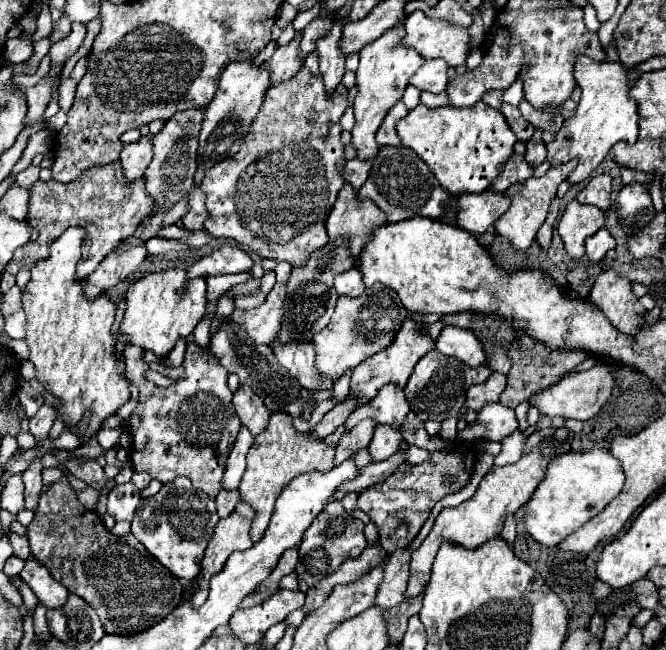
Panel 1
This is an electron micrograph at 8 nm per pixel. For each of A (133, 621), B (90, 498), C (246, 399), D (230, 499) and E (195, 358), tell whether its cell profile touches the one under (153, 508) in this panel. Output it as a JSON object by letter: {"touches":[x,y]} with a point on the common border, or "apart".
{"A":{"touches":[156,558]},"B":"apart","C":"apart","D":{"touches":[216,509]},"E":{"touches":[193,485]}}

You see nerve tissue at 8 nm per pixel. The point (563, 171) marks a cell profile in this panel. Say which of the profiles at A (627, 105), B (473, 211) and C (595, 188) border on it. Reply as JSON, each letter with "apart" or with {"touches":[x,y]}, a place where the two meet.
{"A":{"touches":[567,162]},"B":{"touches":[507,207]},"C":"apart"}

